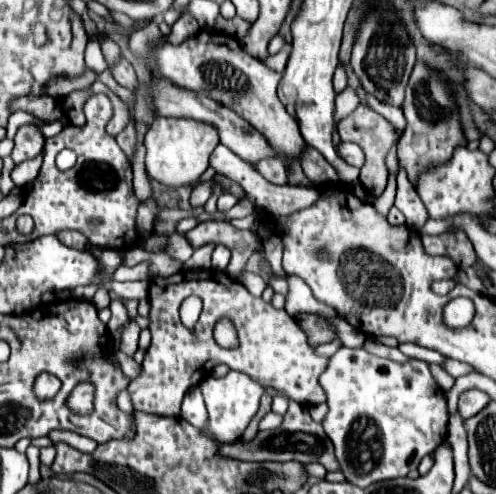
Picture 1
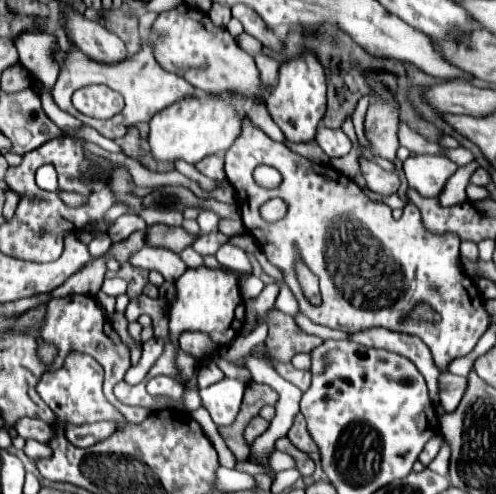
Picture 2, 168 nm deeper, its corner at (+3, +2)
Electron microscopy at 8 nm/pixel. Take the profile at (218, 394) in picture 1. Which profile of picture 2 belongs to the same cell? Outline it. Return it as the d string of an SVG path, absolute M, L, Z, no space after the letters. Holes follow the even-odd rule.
M223 378L221 382L199 390L201 402L209 410L217 426L227 426L229 422L235 420L243 392L245 392L245 384L235 378Z

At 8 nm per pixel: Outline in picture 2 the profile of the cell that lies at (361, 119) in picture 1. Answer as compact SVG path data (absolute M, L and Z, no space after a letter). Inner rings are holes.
M361 158L361 170L363 170L363 176L367 180L367 186L369 190L377 192L377 194L385 194L385 196L391 196L399 190L401 186L401 180L395 172L389 172L389 170L383 170L379 164L375 162L369 162L369 160L363 160Z

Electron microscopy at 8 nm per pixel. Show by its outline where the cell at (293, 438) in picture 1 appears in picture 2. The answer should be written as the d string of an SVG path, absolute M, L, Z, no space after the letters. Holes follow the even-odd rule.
M297 414L295 420L293 420L293 426L289 428L287 432L289 440L293 442L293 446L297 446L301 452L317 452L317 444L309 438L309 432L307 432L307 426L305 426L305 418L303 414Z

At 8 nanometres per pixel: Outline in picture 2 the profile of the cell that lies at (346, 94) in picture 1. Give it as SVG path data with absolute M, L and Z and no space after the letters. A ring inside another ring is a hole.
M325 126L317 128L317 136L315 142L321 146L321 150L329 156L329 158L337 158L337 156L345 156L351 150L351 140L345 136L343 130L331 130Z

